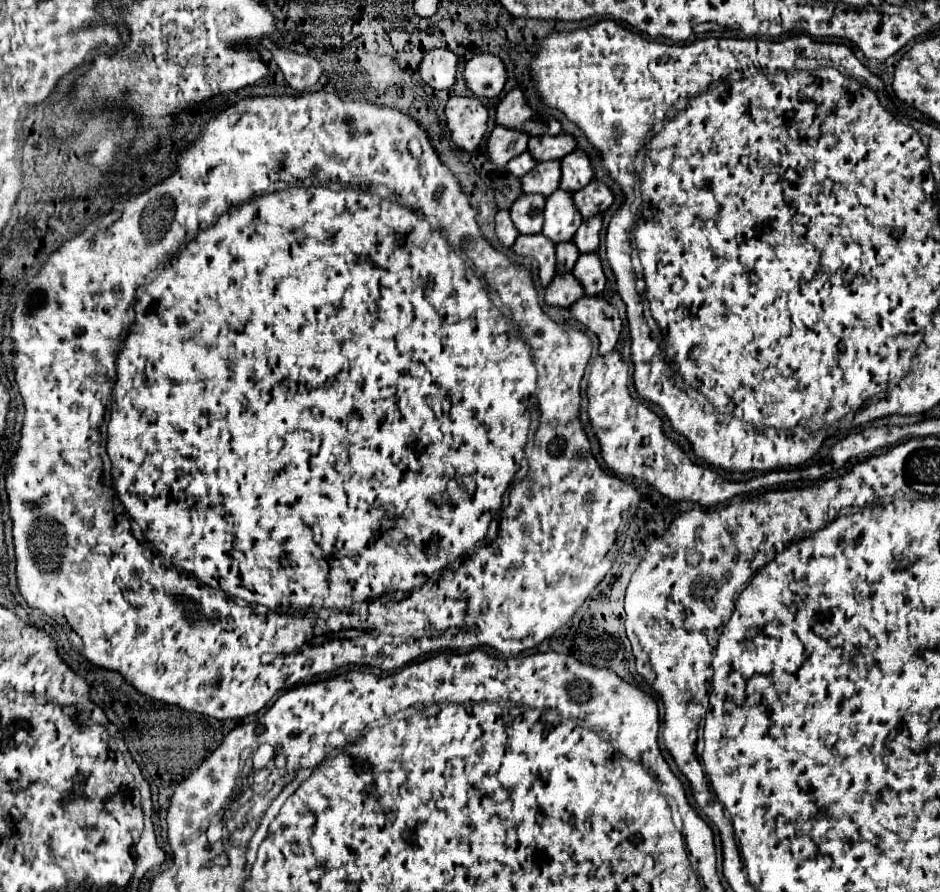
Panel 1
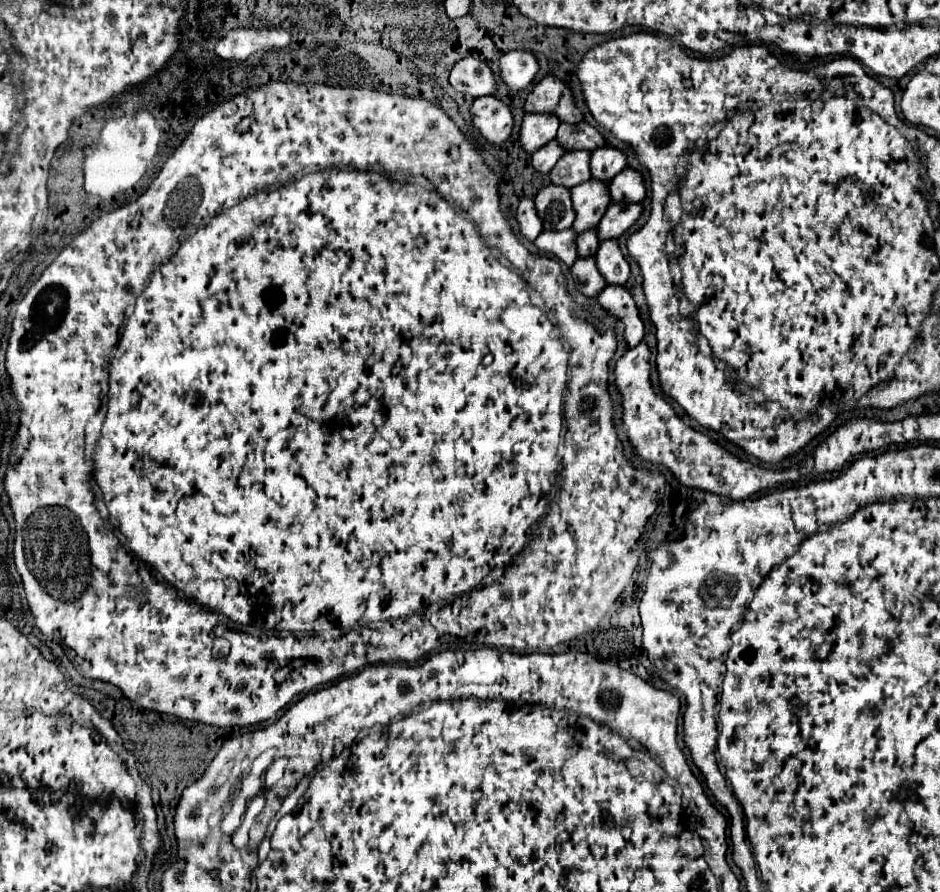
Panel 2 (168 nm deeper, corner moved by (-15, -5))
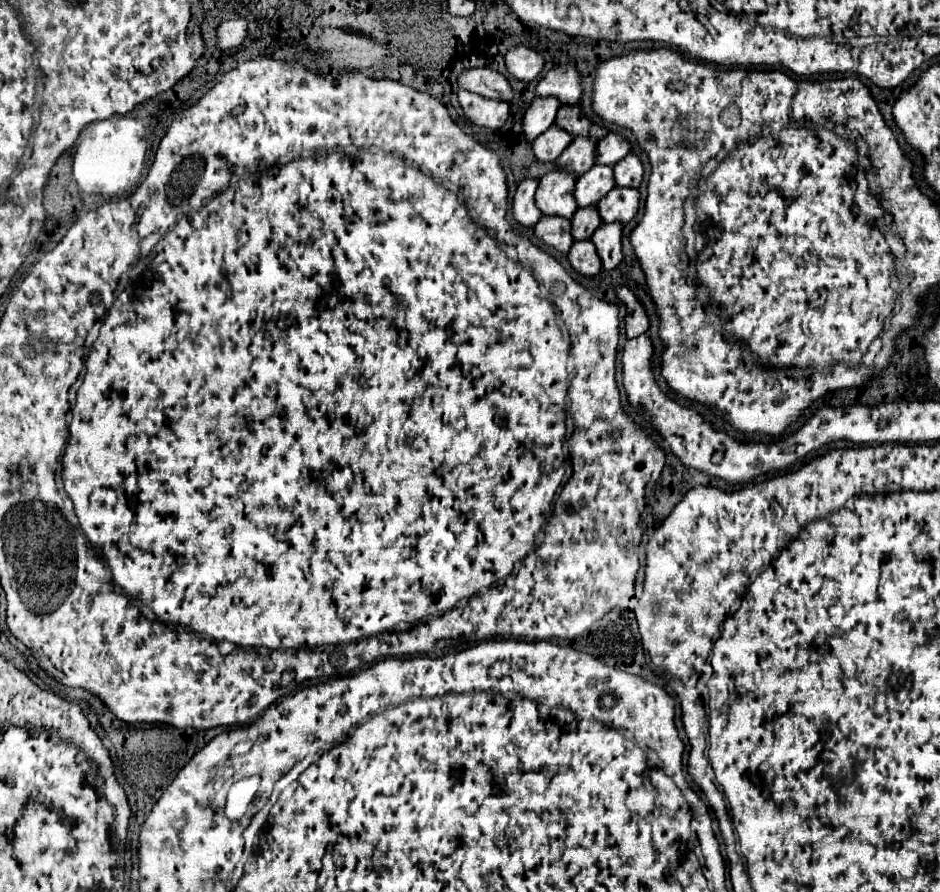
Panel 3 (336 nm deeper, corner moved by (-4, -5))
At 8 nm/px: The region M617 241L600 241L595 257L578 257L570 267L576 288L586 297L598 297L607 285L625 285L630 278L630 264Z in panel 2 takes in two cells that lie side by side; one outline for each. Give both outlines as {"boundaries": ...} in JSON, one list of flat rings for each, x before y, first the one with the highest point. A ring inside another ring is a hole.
{"boundaries":[[[607,239,600,241,595,259,597,267,606,277,608,285,625,285,630,278,630,264,621,248,617,239]],[[594,256,578,257,570,269,576,281,576,288,588,298,598,297,598,294,608,285,606,277,603,277,597,267]]]}

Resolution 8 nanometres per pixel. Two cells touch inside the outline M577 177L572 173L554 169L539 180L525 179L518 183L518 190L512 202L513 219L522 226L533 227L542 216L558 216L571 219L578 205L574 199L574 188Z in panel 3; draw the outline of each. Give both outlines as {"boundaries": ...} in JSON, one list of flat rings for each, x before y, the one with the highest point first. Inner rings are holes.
{"boundaries":[[[557,169,539,179,535,203,542,216,572,218,578,208,573,194,576,181,572,173]],[[525,179,518,183,518,190,512,202,513,219,522,226,533,227,540,221,542,213,535,203,535,193,539,180]]]}

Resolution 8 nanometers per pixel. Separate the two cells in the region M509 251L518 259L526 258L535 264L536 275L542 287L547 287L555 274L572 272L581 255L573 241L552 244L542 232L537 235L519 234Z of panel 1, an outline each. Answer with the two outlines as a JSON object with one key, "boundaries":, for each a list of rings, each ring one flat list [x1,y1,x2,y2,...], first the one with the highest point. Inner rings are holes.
{"boundaries":[[[542,232,537,235,519,234,509,251,518,259,526,258,535,264,536,275,542,287,547,287,557,274,555,244,544,237]],[[573,241,555,244,557,274,563,275,565,272,572,272,579,255,581,254,577,252,576,245,573,244]]]}

